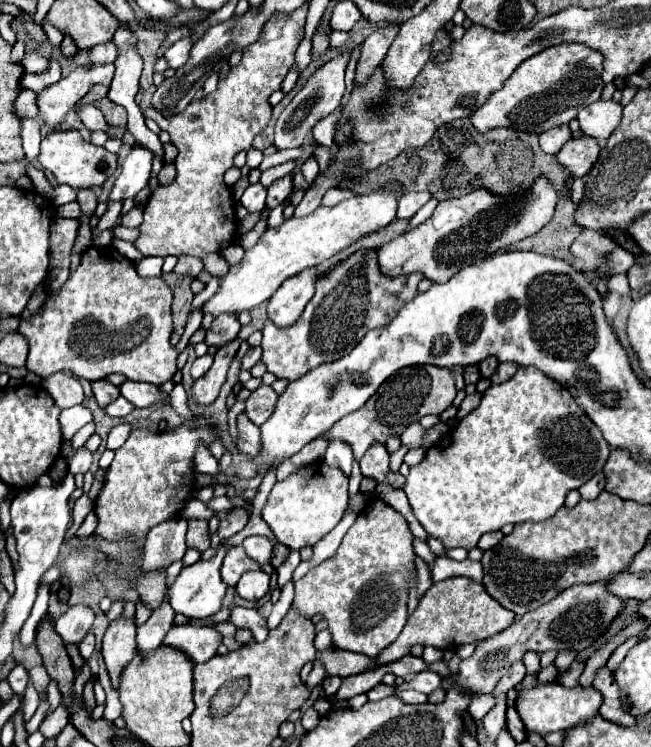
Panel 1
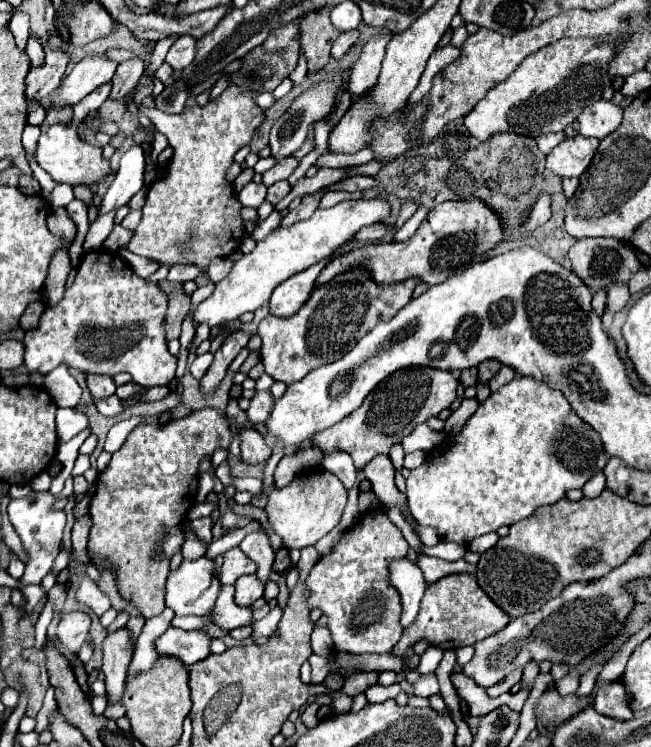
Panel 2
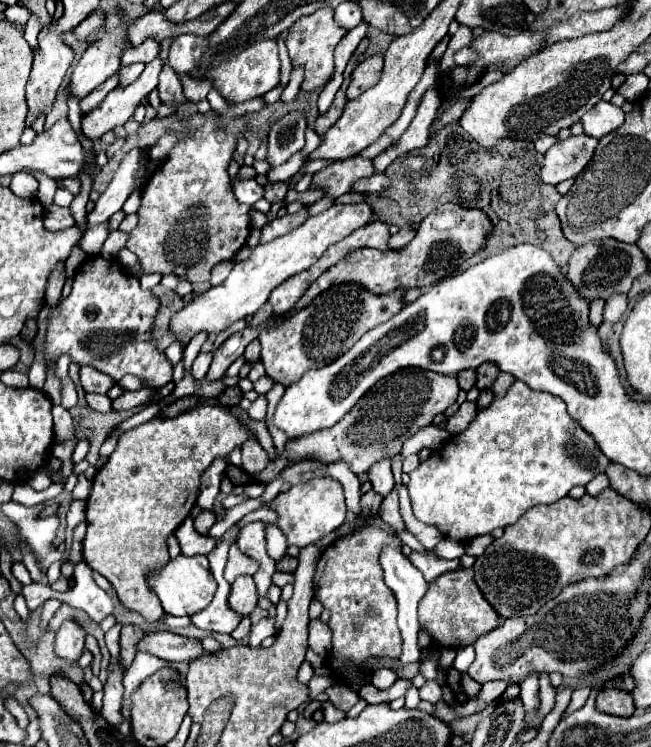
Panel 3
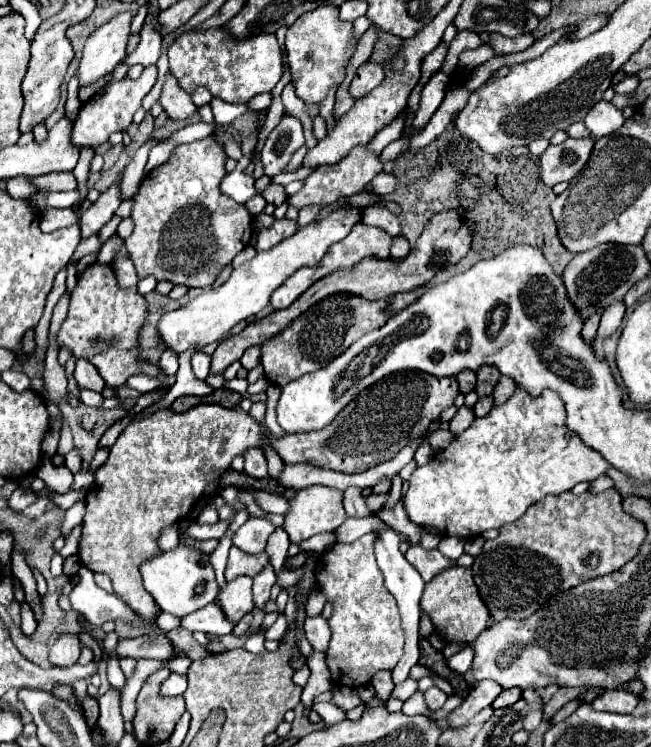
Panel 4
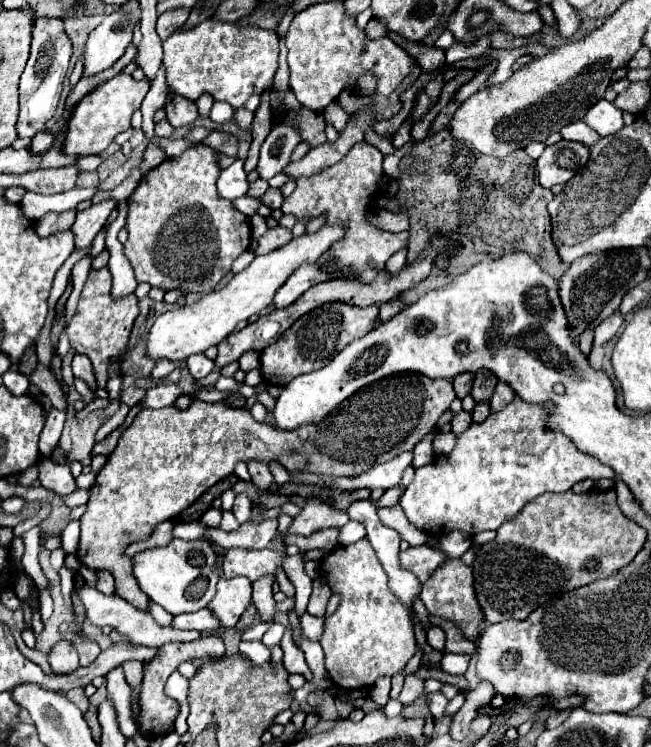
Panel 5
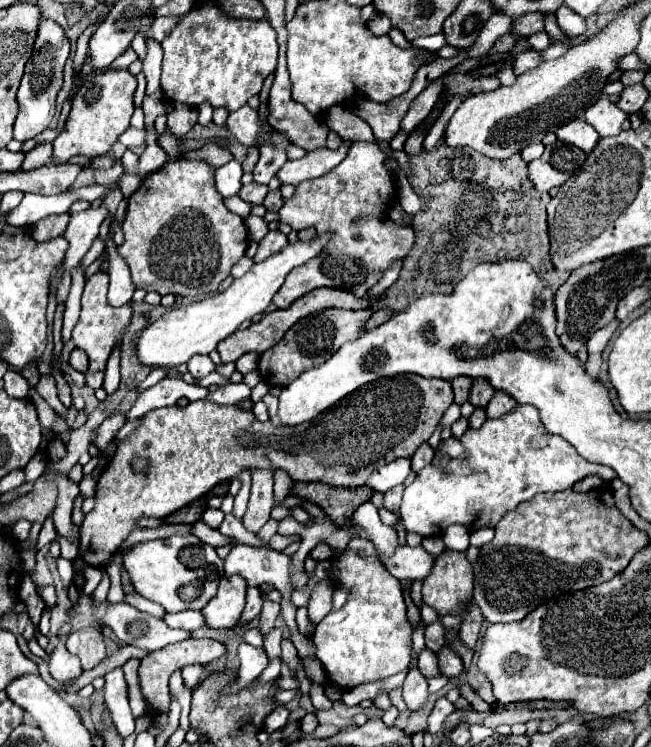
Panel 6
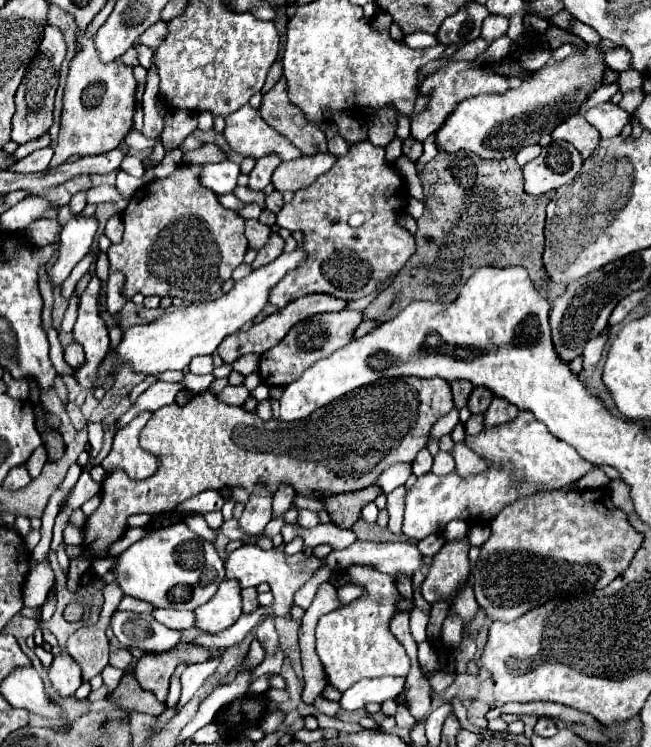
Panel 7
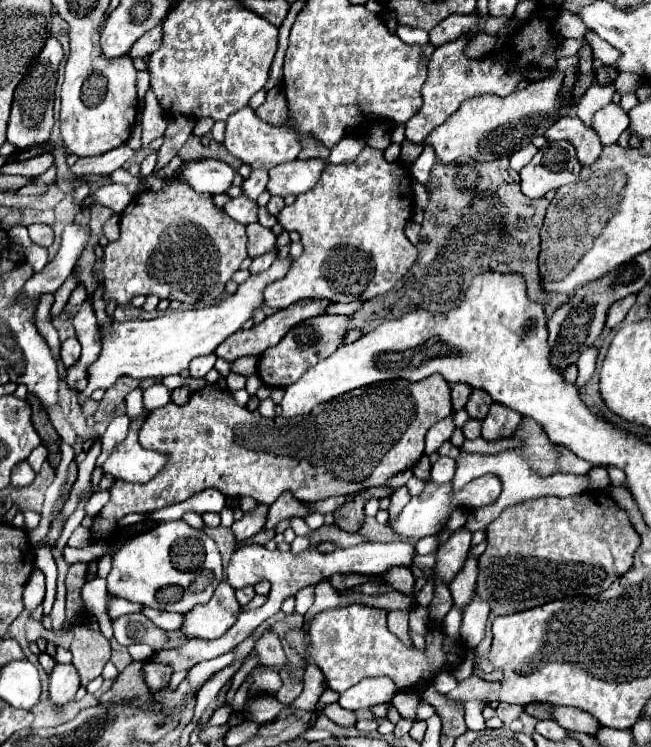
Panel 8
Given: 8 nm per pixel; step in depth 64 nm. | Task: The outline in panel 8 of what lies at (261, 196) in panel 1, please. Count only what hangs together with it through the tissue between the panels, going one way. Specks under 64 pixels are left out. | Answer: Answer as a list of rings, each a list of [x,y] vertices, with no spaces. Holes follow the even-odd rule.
[[[205,159],[202,162],[184,162],[174,176],[188,182],[198,193],[215,195],[225,193],[232,186],[236,170],[225,162]]]

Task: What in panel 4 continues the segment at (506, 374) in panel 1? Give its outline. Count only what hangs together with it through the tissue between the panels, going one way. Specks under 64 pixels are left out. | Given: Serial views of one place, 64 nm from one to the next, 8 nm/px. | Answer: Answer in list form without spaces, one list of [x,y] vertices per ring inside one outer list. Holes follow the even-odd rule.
[[[502,376],[498,380],[498,384],[494,386],[494,404],[502,404],[506,398],[510,398],[514,388],[516,388],[516,382],[508,376]]]

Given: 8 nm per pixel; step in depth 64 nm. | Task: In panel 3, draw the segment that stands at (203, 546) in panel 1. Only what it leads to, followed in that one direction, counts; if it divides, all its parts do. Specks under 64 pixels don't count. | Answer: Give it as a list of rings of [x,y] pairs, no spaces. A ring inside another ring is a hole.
[[[204,510],[204,512],[202,512],[198,518],[194,518],[194,528],[196,528],[196,532],[198,532],[198,534],[208,536],[208,530],[214,526],[214,522],[216,522],[214,512]]]

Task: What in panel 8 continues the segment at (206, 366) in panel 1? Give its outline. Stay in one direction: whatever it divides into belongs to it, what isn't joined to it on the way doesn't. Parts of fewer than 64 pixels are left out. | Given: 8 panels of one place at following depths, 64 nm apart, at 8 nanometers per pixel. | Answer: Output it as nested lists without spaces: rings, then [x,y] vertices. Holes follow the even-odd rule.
[[[212,354],[212,356],[198,356],[190,364],[190,376],[194,376],[194,378],[206,376],[214,368],[214,362],[216,362],[216,354]]]

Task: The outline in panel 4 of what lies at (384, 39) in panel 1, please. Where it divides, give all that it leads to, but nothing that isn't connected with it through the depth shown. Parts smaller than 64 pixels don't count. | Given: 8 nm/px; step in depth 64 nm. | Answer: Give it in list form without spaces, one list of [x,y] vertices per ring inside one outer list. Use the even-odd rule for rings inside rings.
[[[366,62],[356,70],[356,76],[350,84],[350,94],[354,98],[366,96],[370,90],[374,90],[384,78],[384,70],[378,62]]]

